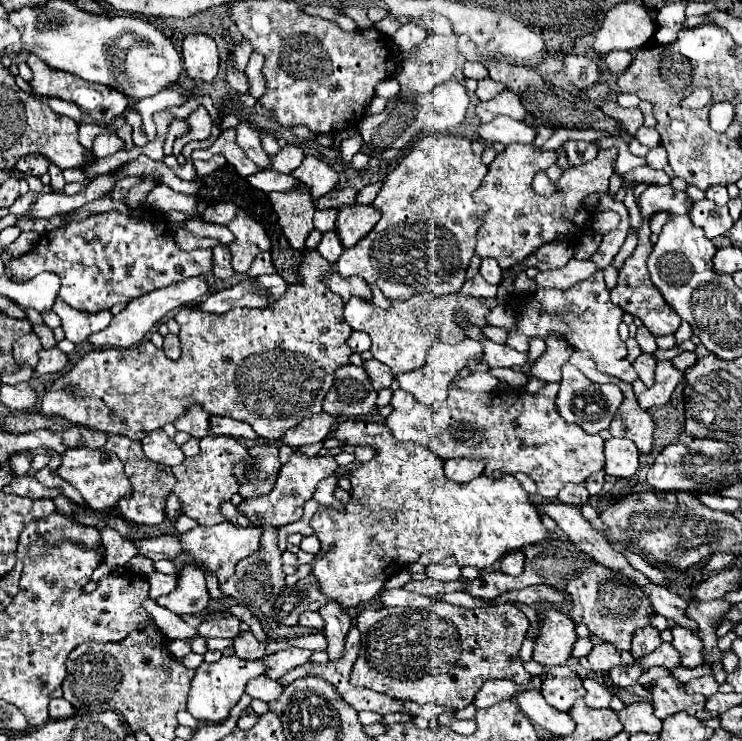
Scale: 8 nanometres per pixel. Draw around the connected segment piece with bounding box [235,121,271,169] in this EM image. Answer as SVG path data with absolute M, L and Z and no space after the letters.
M239 121L239 125L235 127L235 131L237 131L237 141L235 141L235 143L245 151L245 155L247 155L251 161L255 161L261 169L271 167L269 155L263 151L261 139L259 139L257 131L251 127L251 123L249 123L249 121Z

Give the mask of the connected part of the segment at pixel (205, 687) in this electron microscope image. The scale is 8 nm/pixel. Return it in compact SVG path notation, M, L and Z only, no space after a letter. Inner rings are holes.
M237 655L231 657L221 657L217 663L201 663L193 681L191 681L191 691L189 691L189 701L187 701L187 711L197 719L197 721L213 721L221 723L229 717L229 711L237 705L237 701L243 695L243 689L249 679L259 677L267 671L267 665L261 659L247 661L239 659Z

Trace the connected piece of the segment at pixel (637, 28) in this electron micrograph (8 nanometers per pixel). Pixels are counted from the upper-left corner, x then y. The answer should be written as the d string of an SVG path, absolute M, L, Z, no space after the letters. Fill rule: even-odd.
M619 3L605 13L603 27L597 31L593 51L605 55L609 51L641 49L655 33L649 13L637 3Z

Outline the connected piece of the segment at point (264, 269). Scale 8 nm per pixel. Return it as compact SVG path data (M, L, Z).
M261 255L261 257L257 257L257 261L253 261L253 265L249 267L247 275L255 279L255 277L259 277L259 275L265 275L265 273L269 275L271 271L273 271L273 263L271 263L271 257L269 257L269 259L267 259L267 257L263 259L263 255Z

